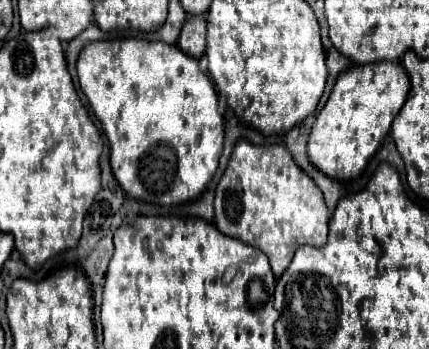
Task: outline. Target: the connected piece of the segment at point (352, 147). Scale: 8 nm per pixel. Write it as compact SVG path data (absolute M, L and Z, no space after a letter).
M397 61L353 65L335 83L325 107L311 127L307 155L311 165L337 181L357 179L375 155L409 93L409 77Z

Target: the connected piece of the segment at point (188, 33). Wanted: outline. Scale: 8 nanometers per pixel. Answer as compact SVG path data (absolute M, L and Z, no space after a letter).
M205 15L187 17L183 25L183 33L179 35L179 41L177 41L179 49L189 57L199 59L205 53L205 31L207 31Z

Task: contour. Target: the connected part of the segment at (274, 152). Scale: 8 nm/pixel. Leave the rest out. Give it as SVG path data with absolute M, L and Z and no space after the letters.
M239 141L231 155L215 189L215 225L221 233L261 249L269 257L275 277L281 277L299 247L323 247L327 243L329 211L323 193L281 145L259 147Z

